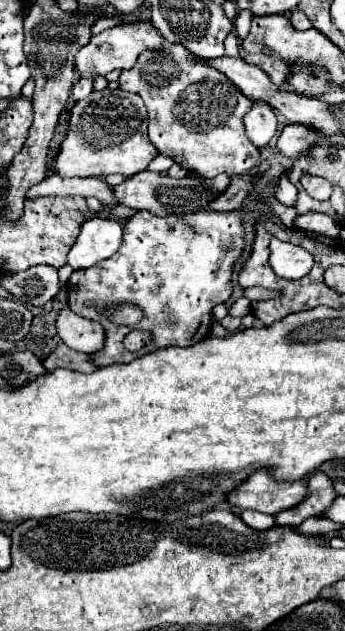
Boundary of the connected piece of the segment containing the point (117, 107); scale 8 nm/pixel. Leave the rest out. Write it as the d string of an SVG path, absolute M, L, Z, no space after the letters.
M122 89L96 91L74 105L70 129L60 145L52 171L62 177L106 177L110 173L120 173L124 177L136 175L158 155L158 149L146 135L146 129L148 113L140 95L126 93Z

